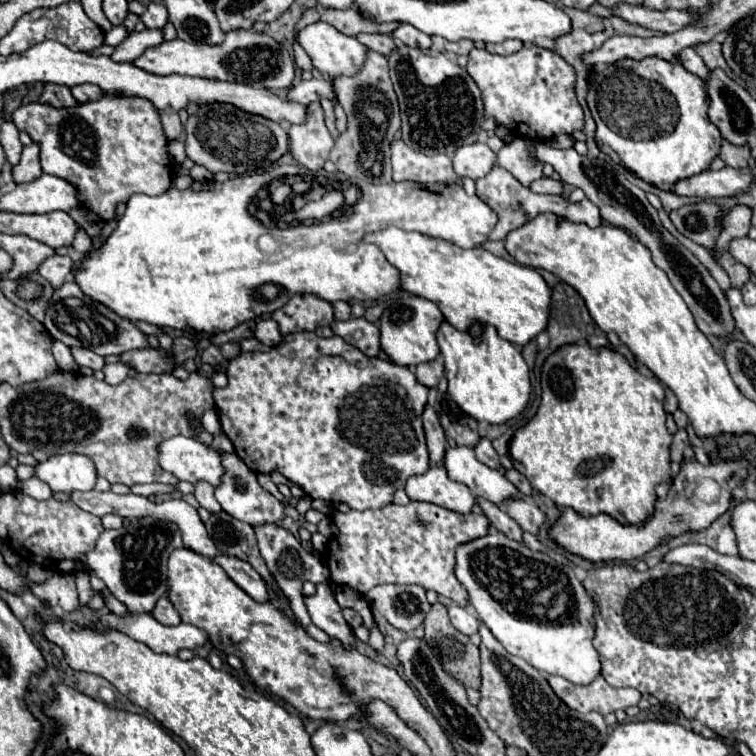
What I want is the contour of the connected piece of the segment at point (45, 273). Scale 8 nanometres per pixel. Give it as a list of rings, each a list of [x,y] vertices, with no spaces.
[[[51,255],[51,259],[45,259],[39,265],[39,275],[45,277],[57,289],[67,281],[65,277],[71,273],[71,267],[73,267],[73,261],[69,257]]]

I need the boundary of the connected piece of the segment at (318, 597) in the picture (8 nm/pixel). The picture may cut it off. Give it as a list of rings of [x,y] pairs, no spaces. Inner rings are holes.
[[[319,583],[315,595],[305,595],[305,605],[311,615],[311,621],[323,629],[327,635],[331,635],[337,641],[351,643],[351,629],[343,619],[341,607],[335,601],[335,591],[333,585]]]

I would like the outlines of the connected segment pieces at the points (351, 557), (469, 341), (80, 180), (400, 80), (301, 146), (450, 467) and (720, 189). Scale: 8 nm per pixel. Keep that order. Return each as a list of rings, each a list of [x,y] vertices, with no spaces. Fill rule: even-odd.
[[[411,501],[405,507],[391,503],[377,511],[337,511],[331,519],[339,529],[325,555],[331,583],[347,585],[361,595],[381,583],[419,585],[467,607],[467,591],[453,575],[455,547],[487,533],[485,515],[459,515],[433,503]]]
[[[443,321],[437,331],[437,343],[445,361],[449,395],[467,415],[485,423],[505,423],[525,409],[531,393],[529,367],[521,351],[501,339],[495,327],[481,325],[481,341],[475,341],[469,331],[459,331]],[[441,335],[445,345],[441,345]]]
[[[103,95],[97,101],[79,103],[67,109],[65,107],[57,109],[49,103],[31,101],[15,109],[13,123],[19,125],[19,131],[27,131],[29,137],[39,143],[43,173],[49,173],[73,183],[81,193],[79,199],[83,201],[83,205],[95,211],[105,221],[113,219],[117,203],[125,203],[135,191],[145,195],[161,195],[171,187],[173,163],[165,149],[167,137],[161,125],[159,109],[149,99]]]
[[[397,41],[397,49],[389,55],[389,69],[391,69],[391,81],[399,99],[401,107],[401,133],[403,141],[423,153],[423,155],[453,155],[461,145],[475,143],[481,133],[481,125],[485,121],[483,115],[483,99],[477,83],[467,75],[463,67],[459,67],[451,57],[433,51],[433,49],[411,49]]]
[[[319,101],[307,105],[307,121],[289,127],[289,141],[293,157],[307,169],[319,171],[329,159],[333,139],[323,121],[323,107]]]
[[[449,447],[445,469],[453,481],[465,483],[475,497],[483,497],[495,505],[503,505],[507,499],[521,499],[519,489],[497,469],[479,463],[471,447]]]
[[[723,167],[719,171],[701,171],[687,179],[681,179],[673,185],[677,195],[685,197],[701,197],[701,199],[715,199],[715,197],[733,197],[737,191],[747,191],[749,183],[753,181],[751,175],[741,173],[733,167]]]

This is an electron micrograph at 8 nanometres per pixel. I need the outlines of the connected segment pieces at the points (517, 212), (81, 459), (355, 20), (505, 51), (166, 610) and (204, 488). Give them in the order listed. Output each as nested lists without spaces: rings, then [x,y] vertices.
[[[493,167],[485,177],[477,179],[475,181],[477,185],[477,195],[479,199],[483,199],[497,215],[499,215],[499,221],[497,225],[493,227],[491,235],[489,235],[489,241],[497,241],[497,239],[505,239],[505,235],[511,231],[511,229],[517,229],[521,227],[527,219],[539,215],[539,213],[555,213],[555,215],[561,215],[569,221],[581,221],[589,227],[597,227],[603,223],[601,219],[601,213],[599,213],[599,207],[595,207],[589,199],[583,199],[579,203],[569,203],[567,197],[563,195],[537,195],[533,193],[531,189],[523,187],[507,169],[503,167]]]
[[[67,453],[53,455],[47,461],[37,463],[35,477],[45,481],[53,493],[73,493],[73,491],[91,491],[97,479],[93,461],[85,455]]]
[[[355,7],[345,9],[345,11],[325,9],[321,13],[321,21],[333,25],[337,31],[341,31],[343,35],[351,35],[351,37],[357,37],[359,33],[391,33],[395,27],[399,27],[399,23],[367,21],[359,15],[359,11]]]
[[[507,39],[507,41],[503,41],[503,43],[493,43],[493,45],[489,45],[489,49],[491,49],[493,53],[499,53],[499,55],[511,55],[511,53],[519,51],[521,47],[523,47],[523,43],[517,41],[517,39]]]
[[[167,597],[159,599],[159,603],[155,603],[151,615],[153,615],[159,623],[163,623],[163,625],[179,625],[179,623],[181,623],[179,613],[173,609],[173,605],[169,603]]]
[[[195,483],[195,499],[199,501],[201,507],[205,507],[209,513],[219,513],[221,505],[213,497],[213,487],[209,483]]]

